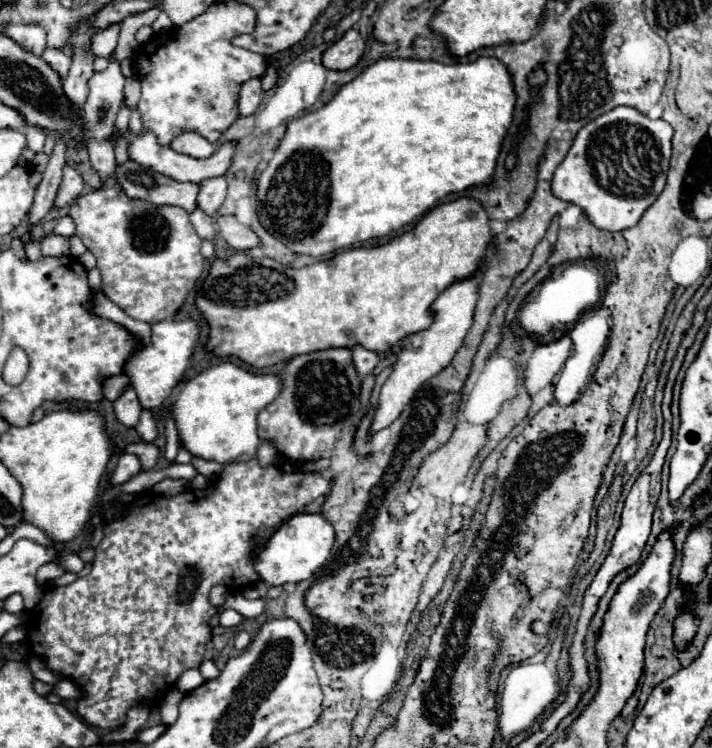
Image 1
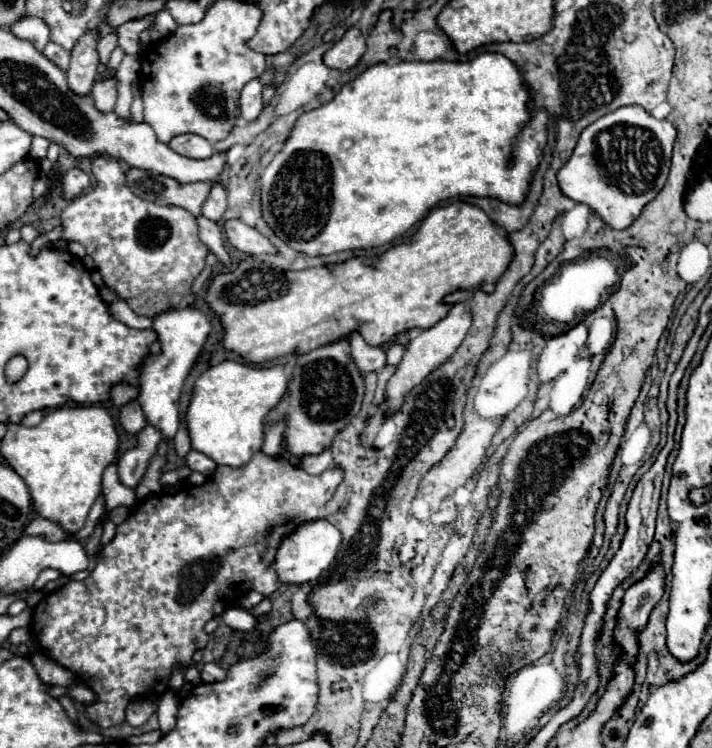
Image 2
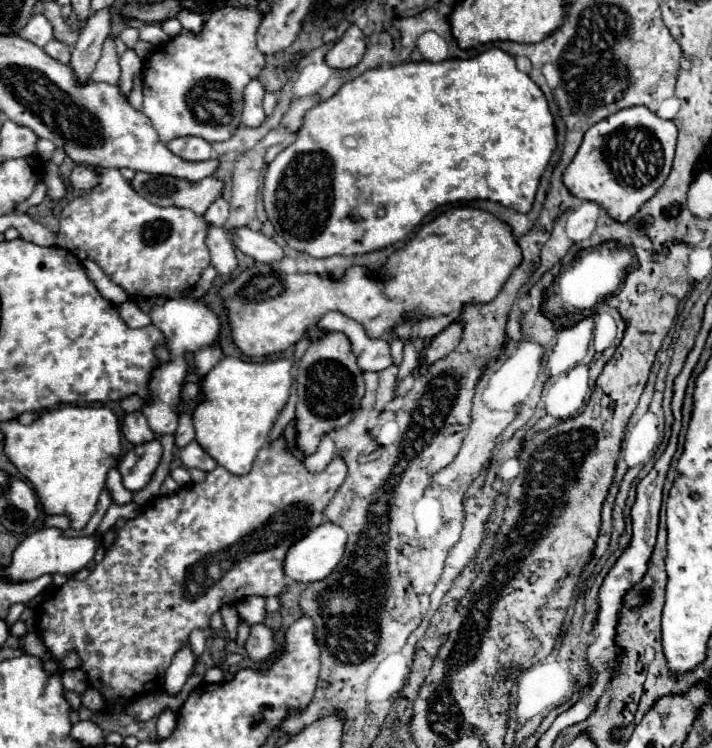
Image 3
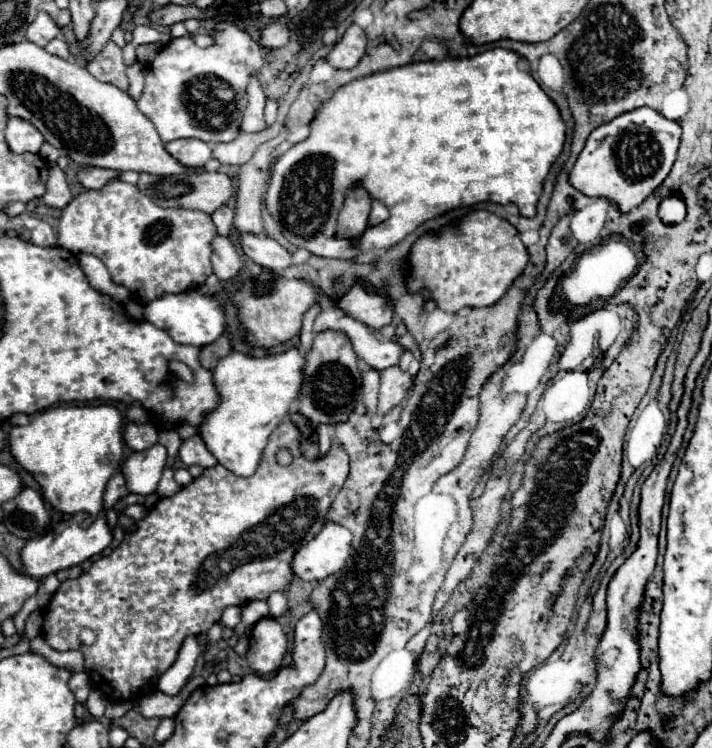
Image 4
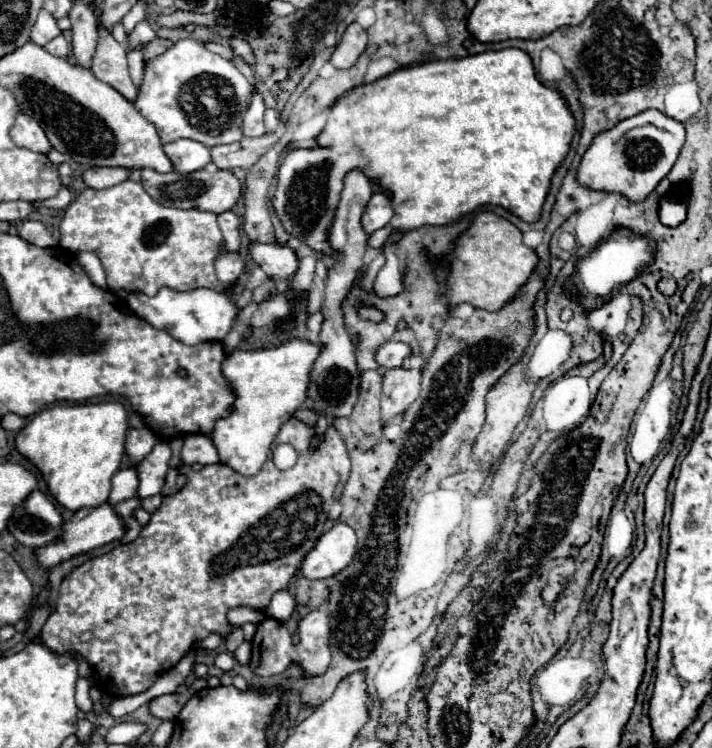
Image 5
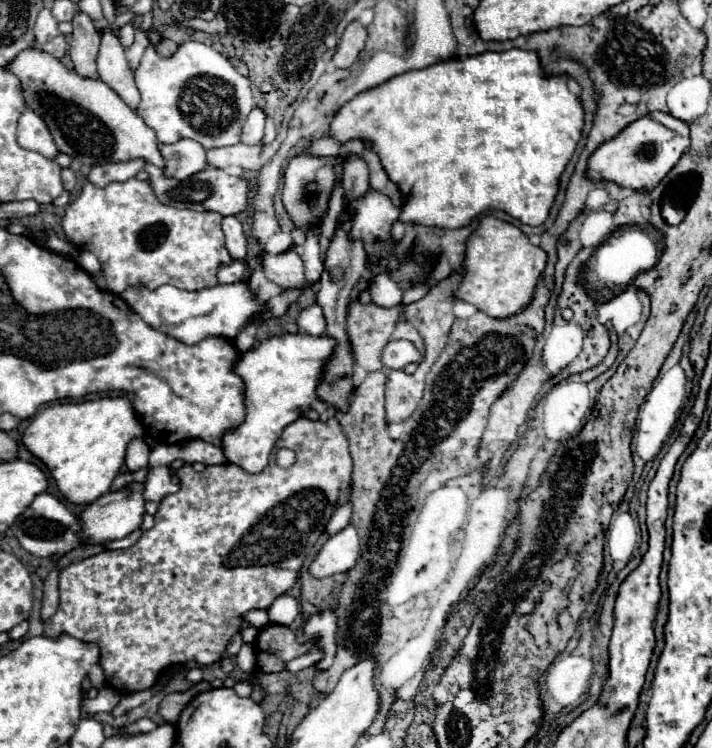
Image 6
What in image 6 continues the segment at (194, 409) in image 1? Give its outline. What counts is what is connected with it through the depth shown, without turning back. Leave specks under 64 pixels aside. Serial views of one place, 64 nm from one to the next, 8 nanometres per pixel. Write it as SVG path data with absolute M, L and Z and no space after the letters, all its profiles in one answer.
M286 334L278 338L270 338L262 342L258 348L242 352L240 360L234 364L234 372L244 380L244 406L246 406L246 418L236 432L224 432L224 444L222 452L230 464L236 464L244 468L248 474L258 474L268 464L270 452L280 438L282 430L294 422L302 410L308 410L310 404L316 400L316 386L322 378L322 366L328 360L330 352L334 348L334 340L328 336L302 336L302 334Z

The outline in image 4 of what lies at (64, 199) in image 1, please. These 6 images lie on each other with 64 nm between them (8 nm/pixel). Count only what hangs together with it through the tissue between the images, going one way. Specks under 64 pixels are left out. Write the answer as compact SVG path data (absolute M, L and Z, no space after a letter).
M80 168L76 172L76 180L86 188L86 190L96 190L102 188L106 182L118 178L118 172L106 170L106 168Z

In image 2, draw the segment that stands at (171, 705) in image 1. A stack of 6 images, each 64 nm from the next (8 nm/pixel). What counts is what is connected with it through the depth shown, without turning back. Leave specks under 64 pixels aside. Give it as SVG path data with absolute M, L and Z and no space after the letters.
M168 690L160 704L158 704L158 720L160 720L160 728L166 728L166 732L170 732L176 724L176 714L178 714L178 706L180 706L180 696L174 690Z

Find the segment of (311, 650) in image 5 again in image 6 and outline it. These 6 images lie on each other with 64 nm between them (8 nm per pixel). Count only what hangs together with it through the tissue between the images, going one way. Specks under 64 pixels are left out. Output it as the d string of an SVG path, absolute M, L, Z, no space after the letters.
M330 609L308 618L306 622L308 636L320 636L320 644L324 644L324 660L320 660L320 664L332 664L337 650L336 640L334 640L337 631L337 617Z

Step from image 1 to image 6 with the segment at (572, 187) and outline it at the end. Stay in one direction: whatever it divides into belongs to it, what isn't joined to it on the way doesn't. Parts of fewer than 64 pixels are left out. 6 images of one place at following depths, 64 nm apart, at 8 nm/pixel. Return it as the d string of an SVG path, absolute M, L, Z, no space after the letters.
M650 112L640 120L634 120L616 136L616 140L608 140L592 152L588 158L586 176L590 180L606 180L614 182L622 188L630 190L652 190L658 182L674 168L680 156L686 152L690 138L688 138L688 124L666 114L666 112Z

